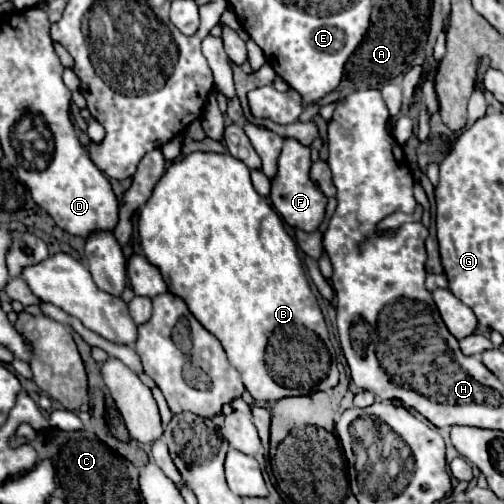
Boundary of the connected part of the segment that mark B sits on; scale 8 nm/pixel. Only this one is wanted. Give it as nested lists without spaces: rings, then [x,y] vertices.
[[[192,152],[192,154],[184,156],[182,160],[174,160],[166,168],[166,172],[162,174],[162,178],[156,182],[156,186],[154,186],[152,196],[148,198],[148,202],[140,208],[140,212],[138,212],[138,232],[140,232],[140,242],[142,242],[142,248],[144,248],[144,256],[148,258],[148,262],[154,264],[156,268],[160,268],[162,278],[168,284],[170,292],[176,294],[176,296],[180,296],[188,304],[188,308],[196,316],[196,320],[208,332],[212,332],[220,340],[222,348],[226,350],[226,356],[228,356],[230,364],[240,372],[242,382],[244,382],[246,390],[252,394],[254,400],[274,402],[274,400],[280,400],[284,396],[302,396],[302,394],[312,394],[316,390],[328,390],[328,388],[334,388],[336,386],[336,382],[338,382],[336,364],[338,362],[335,357],[335,348],[333,345],[328,345],[328,342],[324,342],[324,340],[328,340],[326,322],[324,322],[324,316],[322,316],[322,312],[320,312],[320,308],[316,304],[316,296],[314,296],[314,304],[310,304],[312,290],[310,290],[310,284],[306,280],[302,262],[298,258],[298,248],[296,248],[294,240],[286,234],[286,230],[282,226],[282,220],[274,212],[274,208],[270,206],[270,202],[266,198],[260,198],[258,192],[254,190],[252,180],[250,180],[250,170],[248,170],[246,164],[240,164],[240,160],[236,160],[228,152],[224,152],[224,154],[216,154],[216,152]]]

